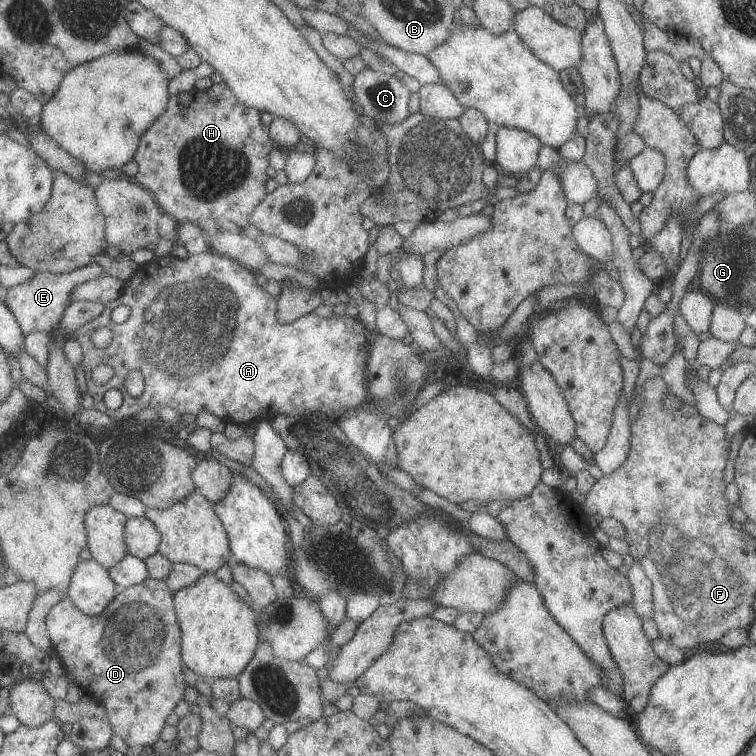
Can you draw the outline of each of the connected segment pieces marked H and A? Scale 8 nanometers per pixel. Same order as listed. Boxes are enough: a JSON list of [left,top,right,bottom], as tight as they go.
[[135,80,287,227],[72,250,368,426]]

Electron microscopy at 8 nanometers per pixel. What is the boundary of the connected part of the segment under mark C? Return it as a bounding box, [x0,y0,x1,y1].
[355,68,411,124]

